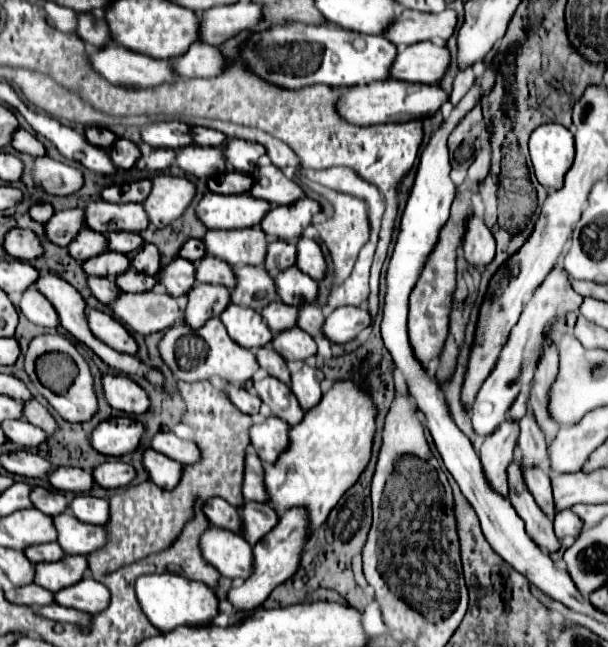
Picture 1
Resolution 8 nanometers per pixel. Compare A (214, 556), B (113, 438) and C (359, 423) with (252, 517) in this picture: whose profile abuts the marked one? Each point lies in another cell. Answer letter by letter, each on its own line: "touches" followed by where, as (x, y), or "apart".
A: touches (246, 539)
B: apart
C: touches (273, 508)

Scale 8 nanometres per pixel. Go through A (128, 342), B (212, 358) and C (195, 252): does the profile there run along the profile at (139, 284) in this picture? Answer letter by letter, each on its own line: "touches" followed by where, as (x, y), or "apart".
A: apart
B: apart
C: apart

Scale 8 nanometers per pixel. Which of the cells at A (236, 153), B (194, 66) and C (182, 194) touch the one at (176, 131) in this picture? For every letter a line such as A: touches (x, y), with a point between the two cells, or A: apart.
A: apart
B: apart
C: apart

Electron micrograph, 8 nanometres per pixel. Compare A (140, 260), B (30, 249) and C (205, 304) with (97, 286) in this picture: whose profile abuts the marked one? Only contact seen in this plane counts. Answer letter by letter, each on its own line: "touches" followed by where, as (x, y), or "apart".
A: apart
B: apart
C: apart

